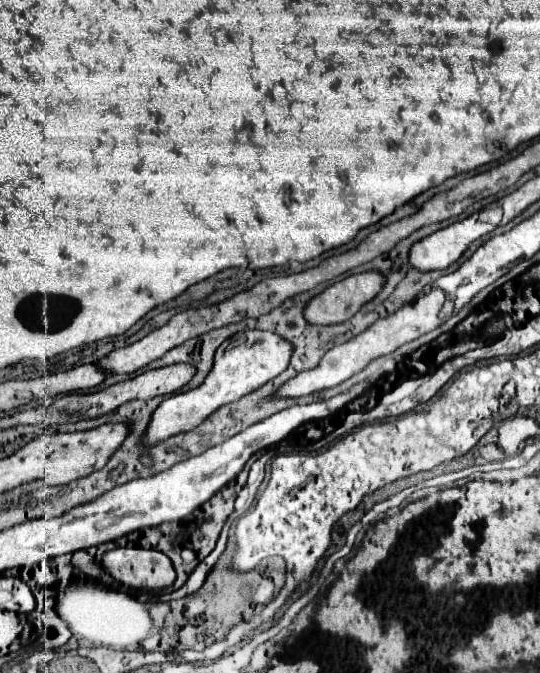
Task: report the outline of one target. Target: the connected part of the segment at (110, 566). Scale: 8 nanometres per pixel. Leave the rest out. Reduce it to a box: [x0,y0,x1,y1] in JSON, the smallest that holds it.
[102,549,174,589]

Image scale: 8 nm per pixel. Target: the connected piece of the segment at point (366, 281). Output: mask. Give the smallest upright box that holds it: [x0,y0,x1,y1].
[304,271,384,325]

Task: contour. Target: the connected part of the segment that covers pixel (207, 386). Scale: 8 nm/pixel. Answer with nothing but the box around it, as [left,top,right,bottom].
[146,331,292,443]

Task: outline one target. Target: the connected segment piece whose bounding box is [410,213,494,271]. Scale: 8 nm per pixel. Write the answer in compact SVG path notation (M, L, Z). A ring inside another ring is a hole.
M474 213L468 219L456 221L414 243L410 249L410 263L420 271L446 269L466 251L472 241L490 231L494 231L494 225L482 223Z

